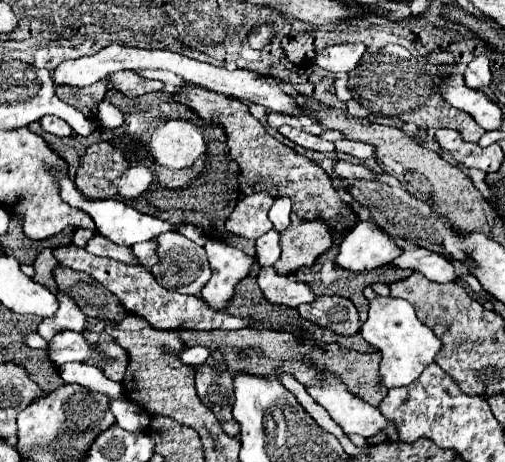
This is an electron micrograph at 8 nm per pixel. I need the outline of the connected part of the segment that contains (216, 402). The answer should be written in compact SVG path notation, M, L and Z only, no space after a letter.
M201 365L195 367L195 385L199 399L215 413L223 431L231 437L237 437L241 427L233 417L233 403L235 403L233 375L225 369L221 369L221 373L209 373L209 369Z

